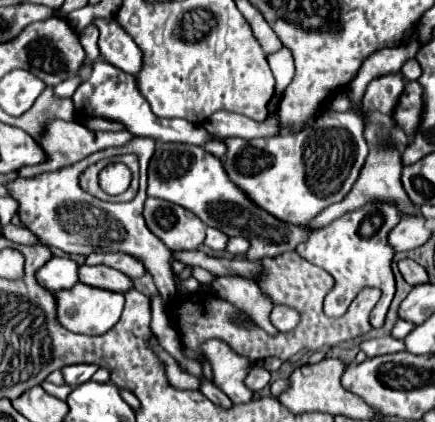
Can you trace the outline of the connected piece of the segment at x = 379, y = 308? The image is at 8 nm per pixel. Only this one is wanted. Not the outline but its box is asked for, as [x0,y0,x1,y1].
[297,204,403,328]

